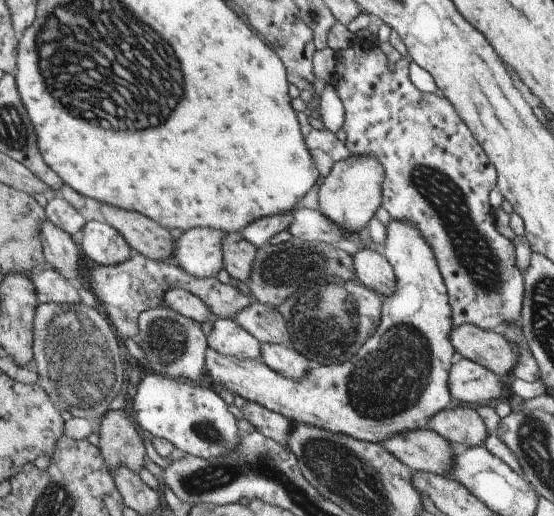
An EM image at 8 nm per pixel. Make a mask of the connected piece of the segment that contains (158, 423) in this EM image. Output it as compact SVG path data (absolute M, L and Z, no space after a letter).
M144 374L137 384L137 390L133 400L129 401L128 414L135 424L145 430L151 436L161 437L170 442L178 452L186 453L202 459L217 458L223 456L241 444L241 432L236 426L237 420L227 408L227 404L211 388L206 388L197 384L189 386L187 382L169 378L167 376L154 374Z

